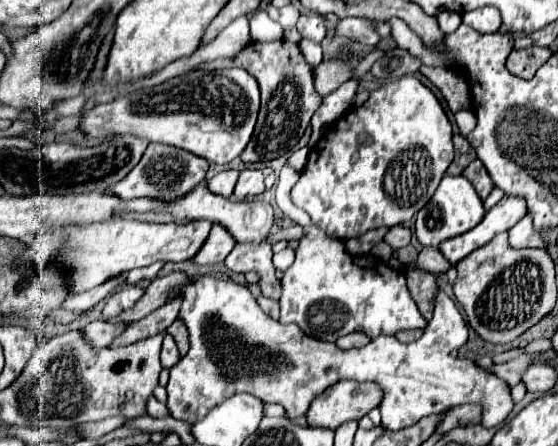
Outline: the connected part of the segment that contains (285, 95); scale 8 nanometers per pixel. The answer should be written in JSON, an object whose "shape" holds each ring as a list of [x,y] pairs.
{"shape":[[[278,39],[278,41],[270,41],[270,43],[250,43],[234,59],[216,59],[216,61],[210,61],[200,67],[202,69],[242,67],[248,73],[252,73],[260,83],[262,107],[260,107],[260,115],[258,115],[258,125],[254,129],[254,137],[250,139],[250,145],[240,155],[244,163],[272,161],[272,159],[288,153],[292,147],[296,147],[296,143],[304,135],[314,111],[322,103],[322,99],[314,91],[312,71],[306,65],[298,45],[294,45],[286,39]]]}

